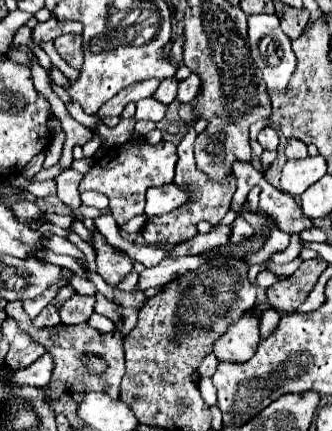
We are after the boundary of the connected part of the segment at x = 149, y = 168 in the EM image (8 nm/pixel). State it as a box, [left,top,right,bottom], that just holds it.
[79,141,177,227]

